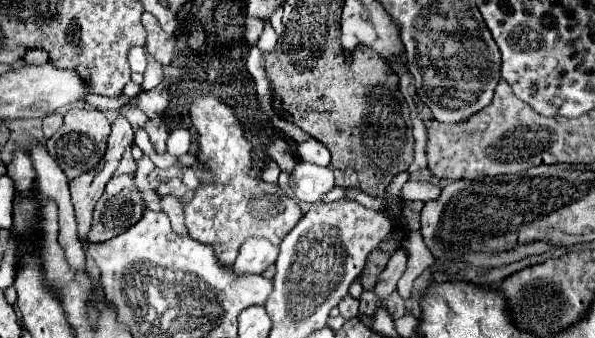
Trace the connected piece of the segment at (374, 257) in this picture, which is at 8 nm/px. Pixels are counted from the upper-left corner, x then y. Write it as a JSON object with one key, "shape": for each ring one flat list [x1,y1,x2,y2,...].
{"shape":[[373,251,369,255,363,271,363,289,373,289,377,285,377,277,383,273,387,261,389,261,389,255,383,255,379,251]]}

